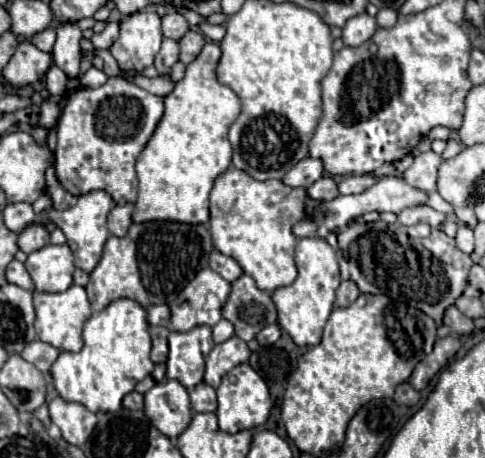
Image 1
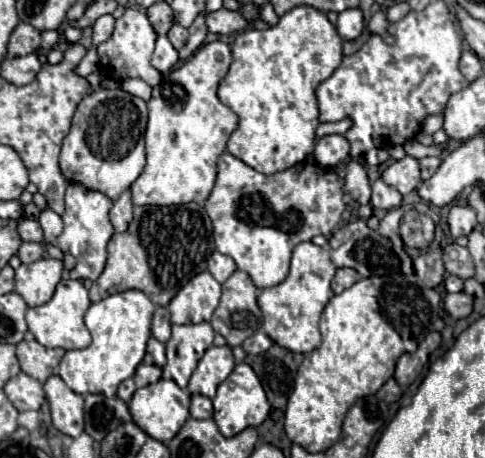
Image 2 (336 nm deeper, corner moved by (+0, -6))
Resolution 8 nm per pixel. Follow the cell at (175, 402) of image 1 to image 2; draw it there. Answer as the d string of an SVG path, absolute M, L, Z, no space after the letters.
M161 378L155 384L139 388L133 394L129 408L131 408L133 422L139 424L139 428L143 428L143 432L147 432L149 436L153 436L159 442L169 442L181 430L185 420L189 418L189 400L191 400L191 394L187 390L181 390L173 380Z

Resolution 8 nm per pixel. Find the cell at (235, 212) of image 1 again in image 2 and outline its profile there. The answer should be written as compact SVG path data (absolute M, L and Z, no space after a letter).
M225 152L219 158L217 182L211 196L205 202L205 212L213 222L213 240L217 250L221 254L231 256L237 268L247 272L253 284L261 290L281 284L287 278L289 260L295 244L311 240L317 232L329 238L335 226L339 224L343 210L345 204L343 204L343 194L339 192L339 176L335 174L335 170L321 168L319 164L299 162L275 174L261 174L243 164L239 158L231 156L229 152Z

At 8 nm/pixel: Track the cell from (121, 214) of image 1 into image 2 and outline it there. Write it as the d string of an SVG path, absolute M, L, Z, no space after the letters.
M127 190L113 204L113 208L109 212L109 220L111 220L111 226L115 232L125 232L131 218L133 218L133 204L131 204L131 192Z

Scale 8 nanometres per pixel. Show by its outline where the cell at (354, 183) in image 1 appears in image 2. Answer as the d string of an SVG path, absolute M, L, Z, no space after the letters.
M377 178L375 182L371 182L371 204L373 208L381 208L381 210L389 210L393 206L399 206L401 202L401 194L395 192L395 188L387 186L381 178Z

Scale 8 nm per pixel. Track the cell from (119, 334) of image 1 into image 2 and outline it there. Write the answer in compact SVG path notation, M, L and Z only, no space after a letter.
M125 290L91 304L85 314L85 326L89 328L93 342L83 350L65 352L57 374L75 394L103 394L113 398L119 384L131 378L135 368L143 362L145 344L151 336L153 312L155 304L139 290Z

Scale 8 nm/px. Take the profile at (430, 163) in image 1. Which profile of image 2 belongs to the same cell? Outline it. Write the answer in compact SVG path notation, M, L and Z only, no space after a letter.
M405 156L403 160L395 160L391 166L387 166L381 174L385 184L397 188L403 196L413 192L421 182L421 168L419 162L411 156Z

